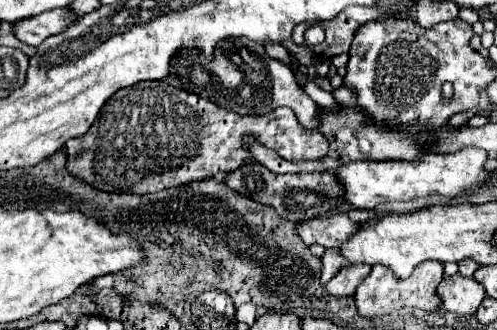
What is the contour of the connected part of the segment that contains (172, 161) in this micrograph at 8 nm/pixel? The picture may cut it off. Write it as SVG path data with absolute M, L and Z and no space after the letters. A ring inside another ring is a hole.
M158 80L118 90L92 128L82 138L66 142L68 170L98 190L152 194L214 178L218 172L232 172L252 162L252 152L244 142L246 134L284 160L318 160L328 152L324 134L300 126L290 108L276 108L264 116L240 116ZM134 108L138 114L134 114ZM136 128L142 130L140 136Z

